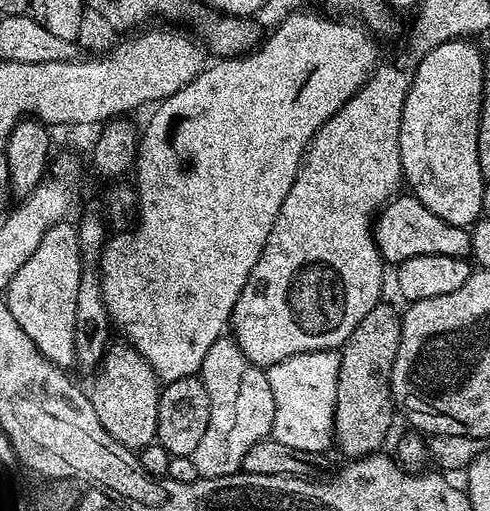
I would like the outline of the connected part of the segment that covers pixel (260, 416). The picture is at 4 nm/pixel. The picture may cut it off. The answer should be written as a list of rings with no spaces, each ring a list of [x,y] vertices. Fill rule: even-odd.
[[[228,335],[217,339],[214,347],[206,351],[198,376],[204,382],[206,395],[210,395],[210,423],[206,435],[194,447],[192,462],[200,477],[234,475],[243,470],[246,451],[271,434],[274,391],[270,391],[267,372],[250,363],[235,339]]]

